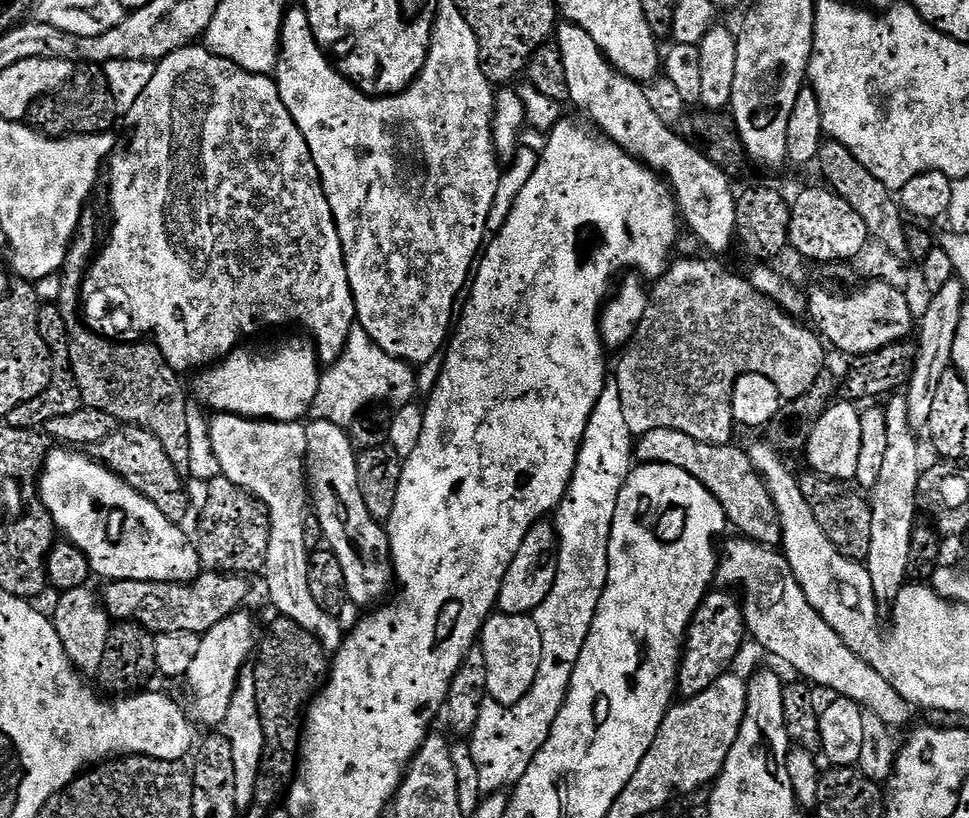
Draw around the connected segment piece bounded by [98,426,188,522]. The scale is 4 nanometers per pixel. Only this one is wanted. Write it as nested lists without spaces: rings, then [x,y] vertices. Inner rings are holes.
[[[121,427],[119,432],[103,440],[98,451],[101,461],[111,461],[115,471],[119,472],[128,483],[139,488],[145,496],[150,497],[162,510],[162,514],[166,514],[166,518],[177,522],[183,521],[183,516],[188,512],[188,496],[184,493],[183,482],[180,481],[181,469],[166,450],[166,446],[149,428]]]

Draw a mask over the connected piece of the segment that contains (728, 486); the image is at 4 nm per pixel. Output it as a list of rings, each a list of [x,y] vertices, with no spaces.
[[[653,430],[639,437],[635,445],[635,459],[643,464],[672,465],[686,470],[698,478],[716,498],[724,510],[725,517],[760,516],[756,524],[764,528],[768,520],[764,516],[777,515],[776,504],[768,492],[767,483],[761,478],[751,455],[736,444],[714,444],[702,442],[690,434],[678,430]]]

